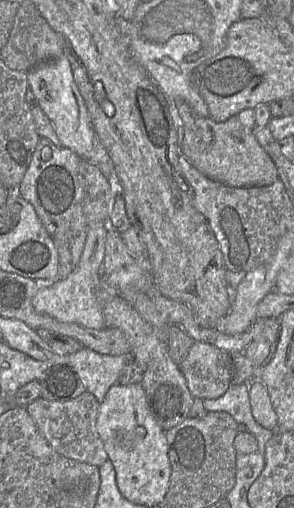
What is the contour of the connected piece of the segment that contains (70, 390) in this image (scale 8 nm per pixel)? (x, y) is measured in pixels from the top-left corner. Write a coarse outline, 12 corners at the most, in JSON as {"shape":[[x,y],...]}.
{"shape":[[70,365],[49,368],[40,398],[66,402],[86,391]]}

